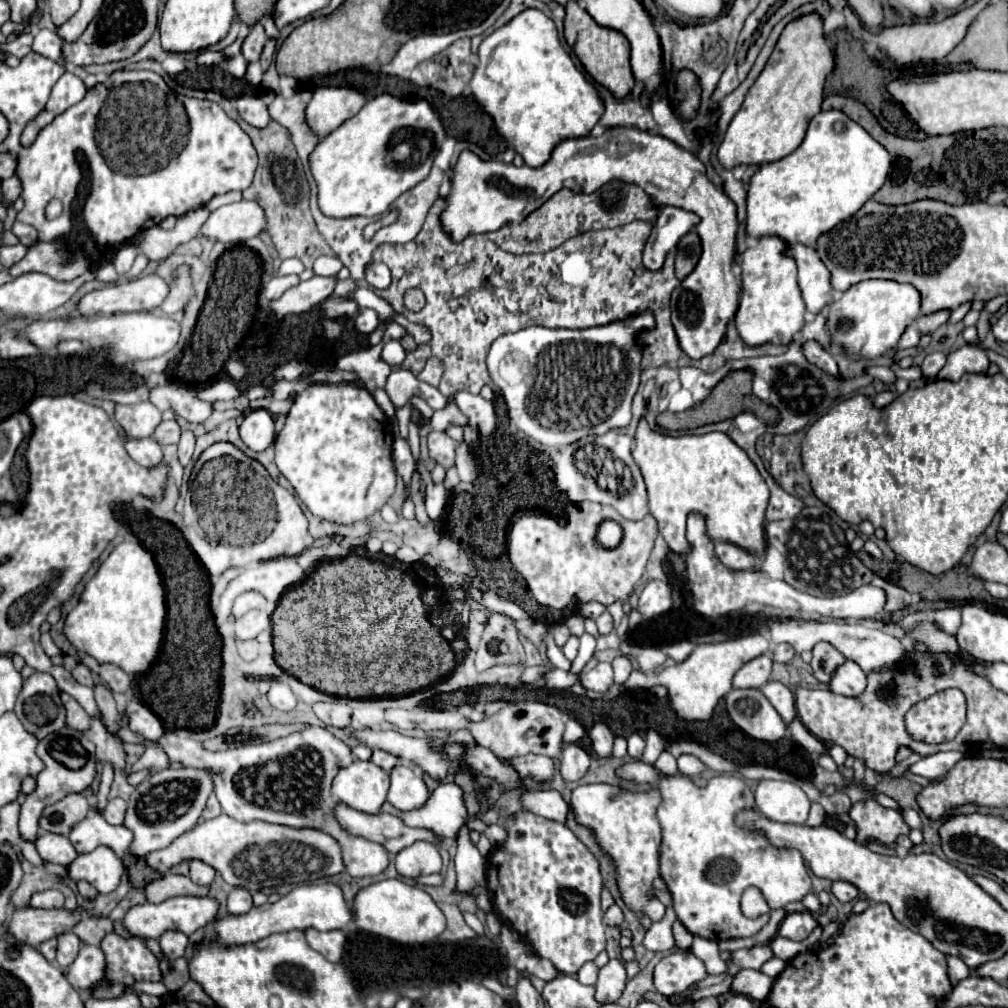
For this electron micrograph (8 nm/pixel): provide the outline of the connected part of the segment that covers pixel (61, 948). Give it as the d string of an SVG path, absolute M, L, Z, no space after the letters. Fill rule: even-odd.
M72 931L58 935L58 951L56 951L56 961L58 961L58 965L60 965L62 969L68 967L68 965L74 961L78 949L80 949L80 939L78 939L78 935L74 935Z

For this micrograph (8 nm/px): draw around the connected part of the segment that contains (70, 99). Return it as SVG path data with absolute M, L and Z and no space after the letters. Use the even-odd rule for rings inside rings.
M64 71L64 75L56 81L46 107L38 113L38 117L34 117L26 125L24 133L20 135L20 143L24 147L32 145L36 141L40 129L44 129L48 123L52 123L52 119L56 115L60 115L62 111L66 111L68 107L78 103L84 95L86 95L86 87L84 87L82 79L78 75L74 75L74 73L70 73L70 71Z

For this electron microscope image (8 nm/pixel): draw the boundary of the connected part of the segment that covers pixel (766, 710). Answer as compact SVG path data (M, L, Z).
M732 689L726 709L730 719L758 741L778 741L786 735L786 723L760 689Z

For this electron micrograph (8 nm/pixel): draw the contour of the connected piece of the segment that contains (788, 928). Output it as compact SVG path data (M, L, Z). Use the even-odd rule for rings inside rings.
M808 911L790 913L780 923L778 935L786 937L786 939L792 939L792 941L804 941L816 927L818 927L818 921L814 919L812 913L808 913Z

